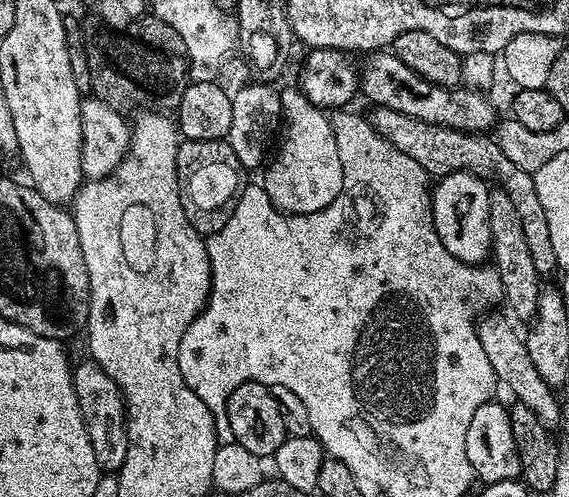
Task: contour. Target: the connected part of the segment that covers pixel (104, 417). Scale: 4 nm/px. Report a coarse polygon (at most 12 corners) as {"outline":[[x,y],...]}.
{"outline":[[92,359],[73,386],[102,471],[127,459],[125,397]]}

